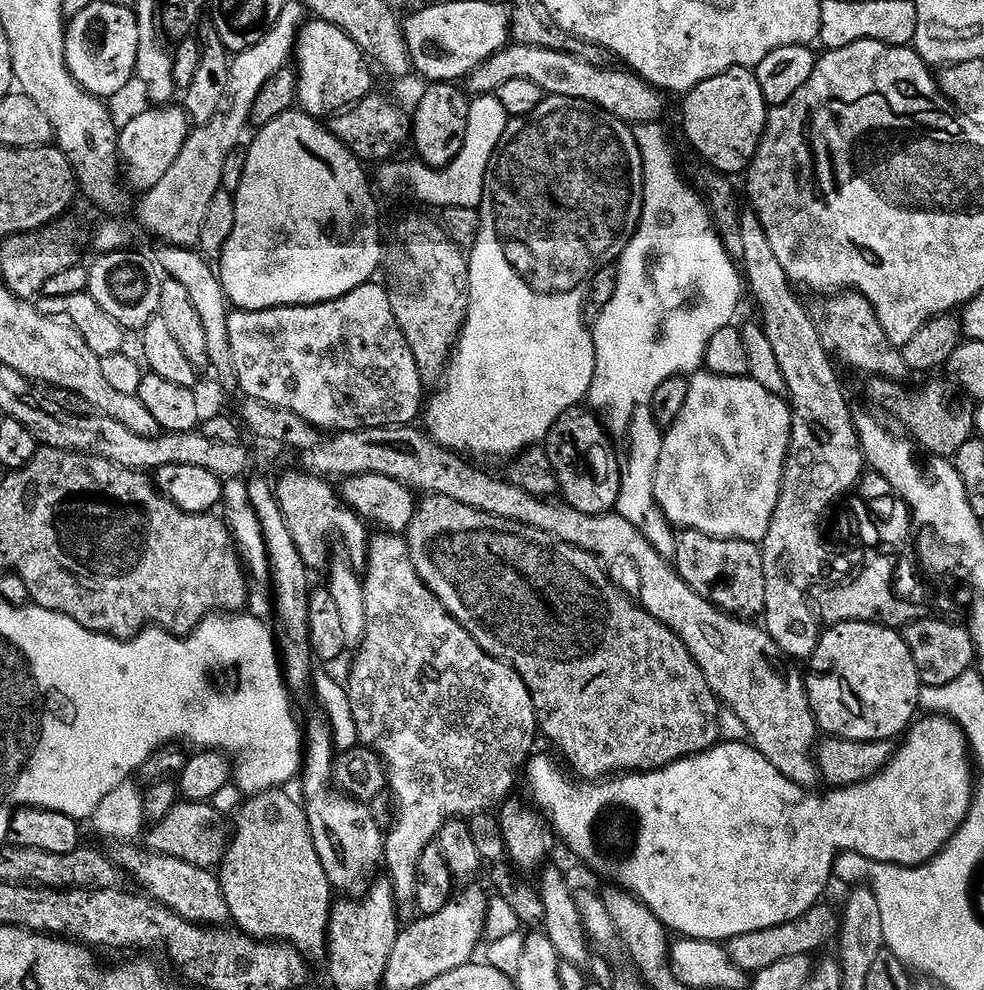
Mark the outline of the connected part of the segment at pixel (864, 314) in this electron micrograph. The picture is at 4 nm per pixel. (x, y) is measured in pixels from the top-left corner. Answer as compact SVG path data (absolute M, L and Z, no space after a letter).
M846 290L839 294L818 296L813 300L812 304L809 303L808 313L819 328L823 348L829 355L839 363L842 361L866 373L866 376L881 376L897 382L909 377L903 351L887 338L876 308L864 295L855 290Z

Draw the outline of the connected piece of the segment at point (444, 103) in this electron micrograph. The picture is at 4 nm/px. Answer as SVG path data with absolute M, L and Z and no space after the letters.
M432 82L427 87L416 104L416 116L414 112L411 119L413 129L410 138L414 144L416 142L419 163L425 164L429 170L443 170L452 165L454 158L462 154L462 146L466 146L470 126L470 96L456 82Z

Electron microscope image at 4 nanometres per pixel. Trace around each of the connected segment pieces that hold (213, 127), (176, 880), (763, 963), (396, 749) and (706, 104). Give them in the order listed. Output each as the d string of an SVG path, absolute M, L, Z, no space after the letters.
M291 14L281 16L277 24L270 30L270 34L266 34L266 38L262 38L262 42L258 42L258 46L250 46L250 50L239 53L233 59L232 94L226 111L217 116L215 120L211 120L209 124L197 127L182 146L178 160L174 162L174 166L170 167L166 176L158 182L156 187L143 193L144 202L140 206L140 220L154 235L168 240L164 242L172 246L196 246L201 243L204 229L214 212L216 196L222 191L223 167L226 166L226 160L233 151L241 147L240 139L243 138L244 131L250 128L252 111L258 96L263 92L263 87L289 67L297 49L298 37L302 29L301 24L302 20L296 16L291 16Z
M126 850L119 858L122 870L134 876L139 886L151 899L174 909L184 920L202 926L224 926L231 921L229 906L222 894L219 877L210 870L190 865L162 853L142 850Z
M821 902L811 908L802 918L796 918L793 922L782 923L780 926L768 928L768 930L755 931L752 934L736 936L729 941L728 949L734 963L749 974L755 974L768 966L774 965L790 957L811 955L814 950L832 943L837 939L841 931L841 917L832 907Z
M380 534L368 546L368 562L366 571L368 576L363 579L366 602L366 632L362 646L358 650L360 658L358 664L352 668L352 681L347 681L350 702L353 704L354 718L357 720L357 730L360 735L359 743L367 749L372 749L381 757L387 767L387 783L390 792L393 792L398 804L398 812L394 824L389 826L386 834L384 848L384 864L390 872L390 882L394 888L399 917L404 920L411 919L416 910L417 882L421 856L431 847L440 835L448 819L471 818L497 809L509 799L510 793L518 778L520 771L527 765L530 757L537 751L536 736L538 740L538 725L536 723L536 707L532 701L530 690L519 672L511 664L482 650L479 640L473 638L464 629L460 621L455 620L448 612L443 602L437 598L427 585L424 584L411 560L411 550L408 541L400 534Z
M731 68L706 82L702 82L693 92L687 93L684 100L684 132L688 140L700 151L700 156L707 167L729 177L735 172L747 173L752 167L752 160L760 148L764 132L768 129L770 105L764 101L762 86L758 86L755 71L750 68Z

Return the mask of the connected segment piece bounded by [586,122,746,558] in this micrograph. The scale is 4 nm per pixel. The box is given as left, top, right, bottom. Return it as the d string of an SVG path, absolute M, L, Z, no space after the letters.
M663 123L641 124L638 128L638 139L640 141L640 153L644 159L644 205L642 206L642 218L640 219L640 229L636 232L636 237L626 246L626 250L621 254L618 261L620 273L616 276L616 289L612 292L612 297L608 300L608 305L600 312L596 324L591 325L592 341L596 347L596 373L592 379L592 385L586 397L587 403L591 405L597 416L604 421L604 427L608 429L609 436L618 445L622 453L622 471L620 473L620 493L616 503L615 515L626 518L643 534L646 539L655 546L660 554L665 558L672 558L676 555L676 546L678 543L677 533L673 525L669 524L664 518L664 513L656 504L656 475L658 474L658 458L662 454L664 445L664 432L656 424L652 417L652 399L655 397L655 391L660 385L666 382L672 376L681 374L695 374L704 368L704 355L708 349L710 338L718 334L718 330L729 327L736 316L736 311L740 308L740 299L746 296L746 280L738 267L737 261L728 252L724 246L723 239L714 223L714 217L704 199L691 183L684 181L684 176L680 173L680 168L676 165L676 152L672 149L672 144L668 141L668 136L664 133Z

